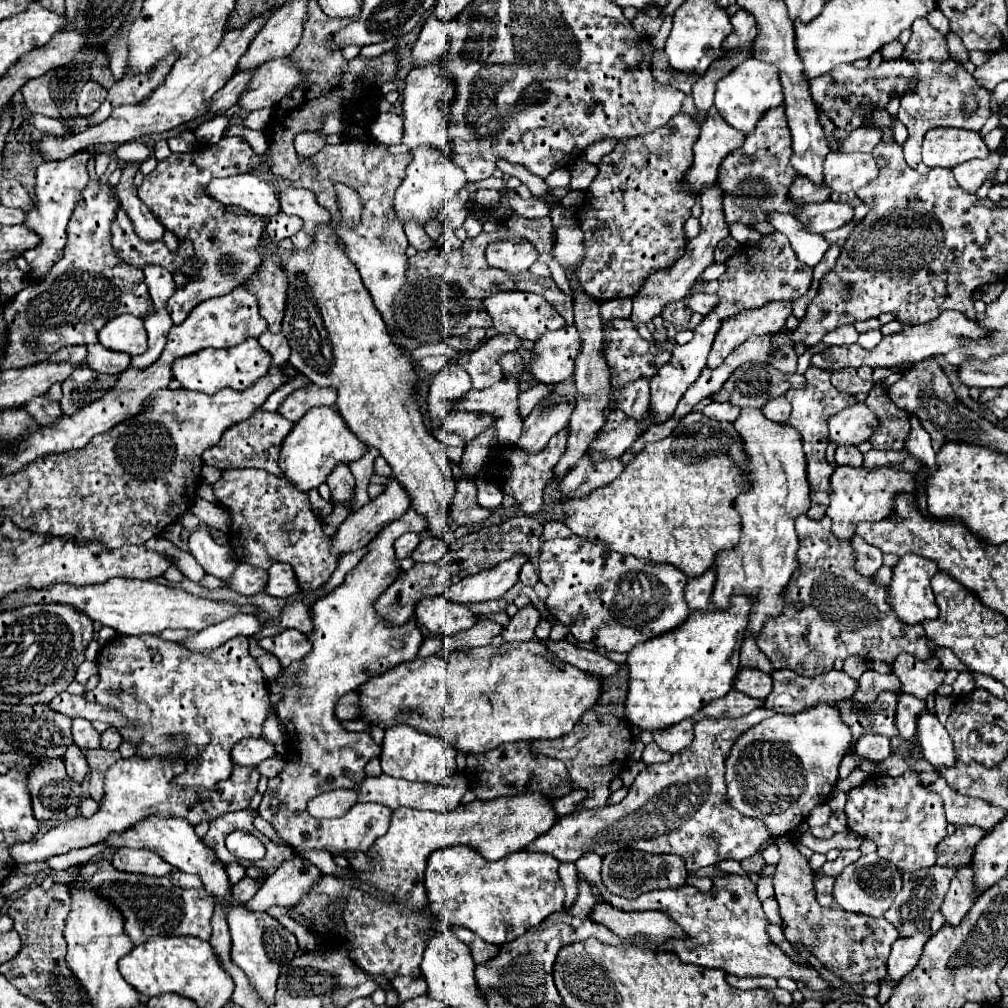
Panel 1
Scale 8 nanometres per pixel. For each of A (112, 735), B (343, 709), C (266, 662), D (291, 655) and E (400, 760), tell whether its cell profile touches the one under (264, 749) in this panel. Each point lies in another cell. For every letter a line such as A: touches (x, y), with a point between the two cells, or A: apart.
A: apart
B: apart
C: apart
D: apart
E: apart

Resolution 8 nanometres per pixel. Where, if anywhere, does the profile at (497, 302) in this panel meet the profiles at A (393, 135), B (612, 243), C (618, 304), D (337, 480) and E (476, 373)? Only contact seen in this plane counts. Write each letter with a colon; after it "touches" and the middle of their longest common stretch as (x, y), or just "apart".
A: apart
B: apart
C: apart
D: apart
E: touches (509, 333)

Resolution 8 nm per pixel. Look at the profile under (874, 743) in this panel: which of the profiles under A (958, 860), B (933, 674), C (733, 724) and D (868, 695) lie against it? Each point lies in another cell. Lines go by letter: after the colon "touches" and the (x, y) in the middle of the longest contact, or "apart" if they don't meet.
A: apart
B: apart
C: apart
D: apart

